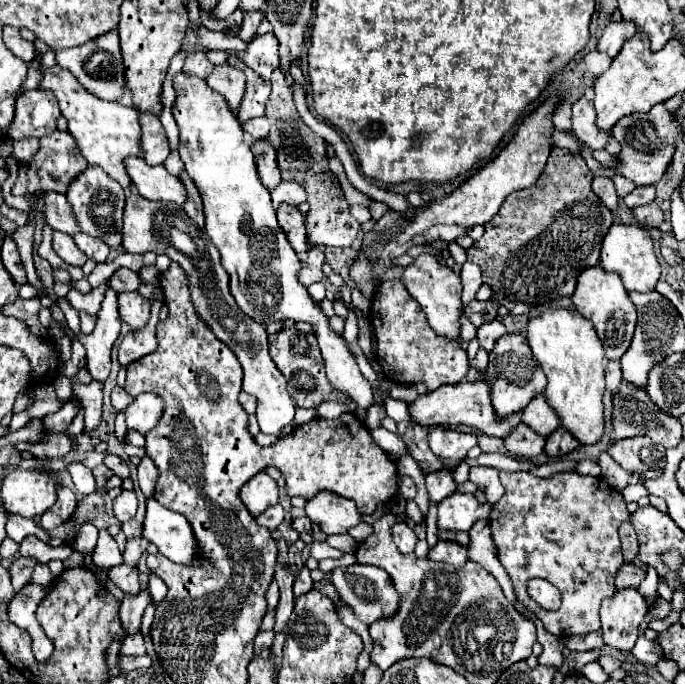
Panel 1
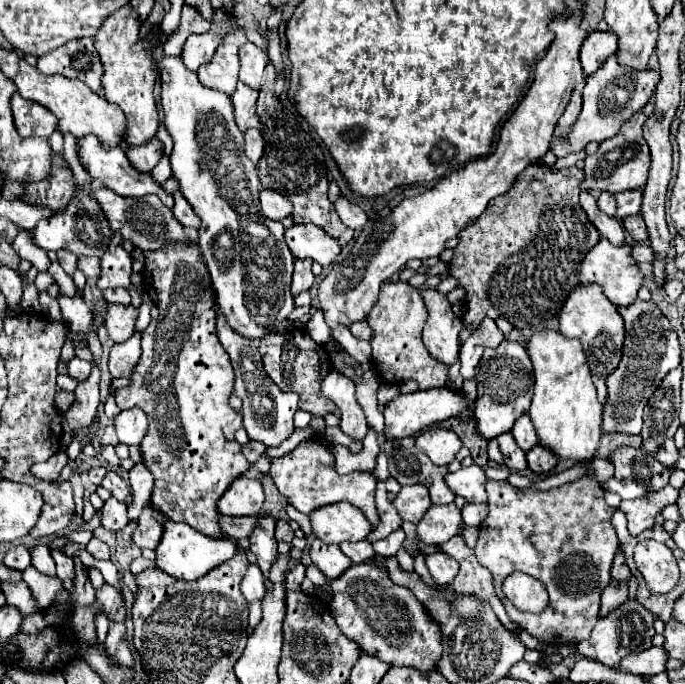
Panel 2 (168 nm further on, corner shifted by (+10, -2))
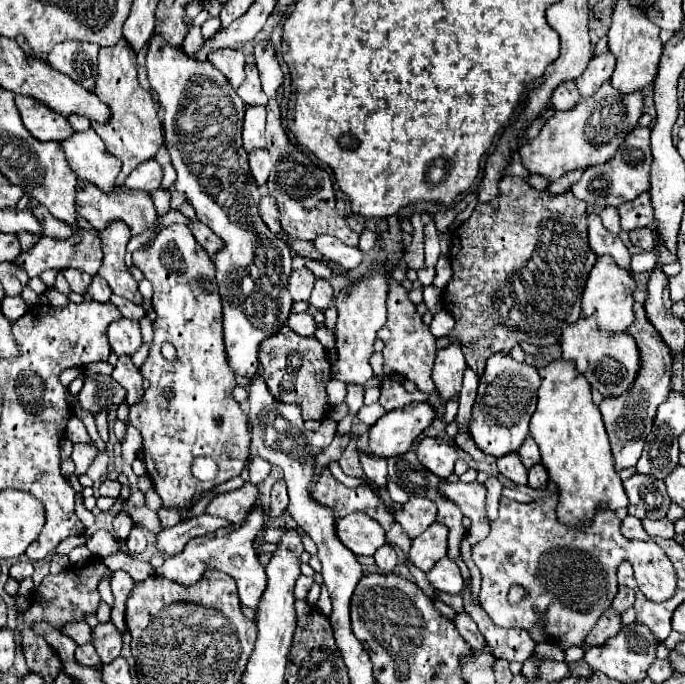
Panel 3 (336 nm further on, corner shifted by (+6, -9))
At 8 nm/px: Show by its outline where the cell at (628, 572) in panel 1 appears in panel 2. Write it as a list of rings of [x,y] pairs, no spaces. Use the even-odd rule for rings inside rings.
[[[610,580],[610,584],[602,590],[602,604],[600,604],[600,618],[606,616],[610,610],[618,608],[624,600],[628,600],[628,584]]]

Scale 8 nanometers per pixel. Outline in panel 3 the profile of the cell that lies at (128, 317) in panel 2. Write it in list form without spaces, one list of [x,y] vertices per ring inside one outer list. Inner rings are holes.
[[[120,319],[108,327],[108,341],[112,351],[120,355],[134,355],[142,347],[142,335],[138,321]]]

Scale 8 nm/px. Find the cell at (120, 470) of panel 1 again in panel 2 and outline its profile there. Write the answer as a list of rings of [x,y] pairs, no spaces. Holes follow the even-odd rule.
[[[108,472],[106,474],[106,478],[104,478],[104,482],[102,482],[102,486],[106,488],[106,490],[110,490],[110,494],[116,498],[116,500],[124,500],[126,502],[126,498],[128,498],[128,486],[126,486],[126,482],[116,474],[116,472]]]

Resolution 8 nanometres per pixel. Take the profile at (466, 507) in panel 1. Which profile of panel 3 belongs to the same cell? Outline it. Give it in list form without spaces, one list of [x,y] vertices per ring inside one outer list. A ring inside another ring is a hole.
[[[430,525],[420,537],[412,539],[412,547],[408,551],[408,561],[416,565],[420,571],[428,573],[436,561],[446,557],[446,527]]]

